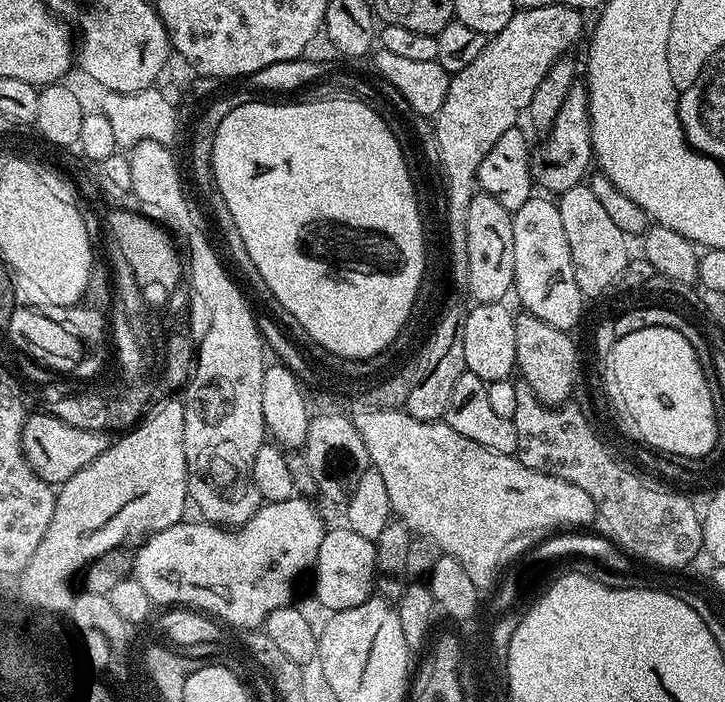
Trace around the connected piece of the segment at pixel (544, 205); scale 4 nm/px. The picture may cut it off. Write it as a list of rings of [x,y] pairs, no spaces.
[[[533,195],[526,206],[512,213],[512,229],[514,230],[514,296],[520,299],[520,308],[534,314],[534,318],[542,318],[542,322],[550,322],[550,326],[572,330],[584,312],[586,298],[578,290],[578,282],[574,278],[574,266],[570,258],[570,242],[566,242],[566,230],[562,227],[562,214],[555,203],[543,200],[543,195]]]

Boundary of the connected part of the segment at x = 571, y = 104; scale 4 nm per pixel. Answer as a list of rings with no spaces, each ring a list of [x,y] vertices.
[[[577,80],[574,85],[570,86],[570,91],[566,94],[561,109],[558,110],[558,118],[555,119],[547,136],[540,154],[542,161],[537,159],[533,161],[532,176],[539,187],[541,185],[553,194],[559,194],[583,183],[587,177],[588,166],[592,164],[592,131],[589,130],[588,92],[587,85],[583,81]]]

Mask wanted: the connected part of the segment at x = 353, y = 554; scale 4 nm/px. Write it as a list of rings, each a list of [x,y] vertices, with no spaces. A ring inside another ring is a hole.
[[[347,526],[329,527],[318,546],[318,558],[314,565],[316,572],[316,596],[329,613],[356,607],[374,596],[378,579],[376,571],[376,545],[373,541],[354,534]]]

